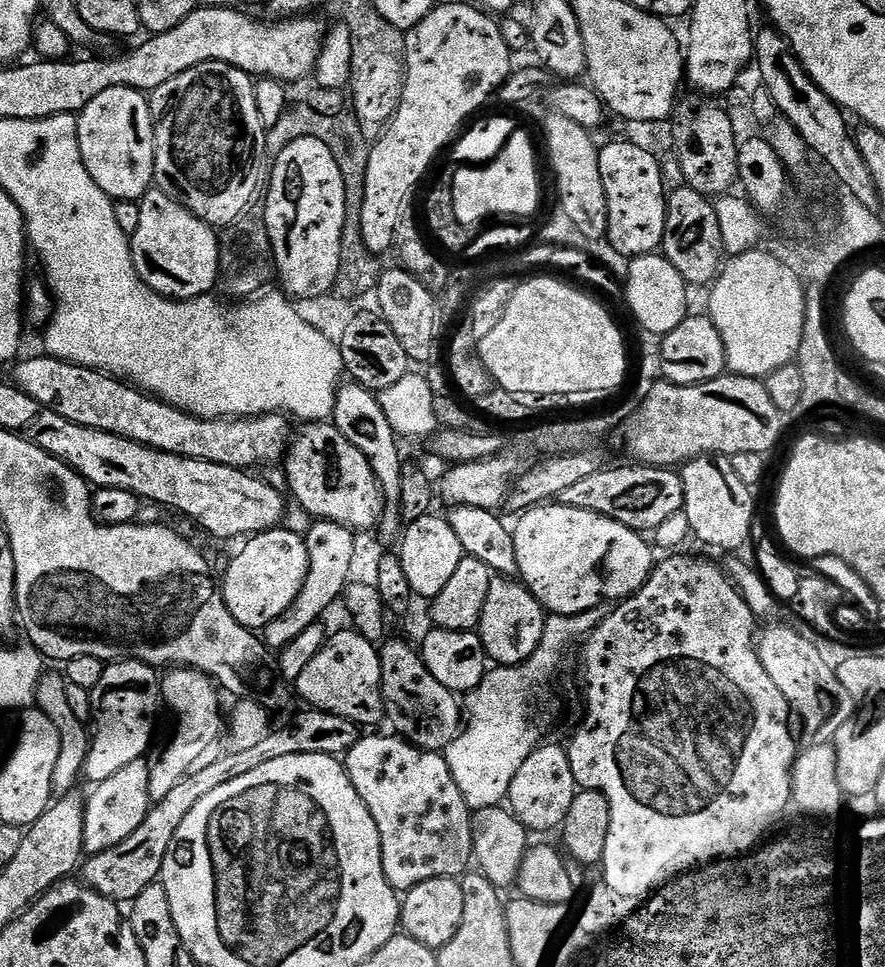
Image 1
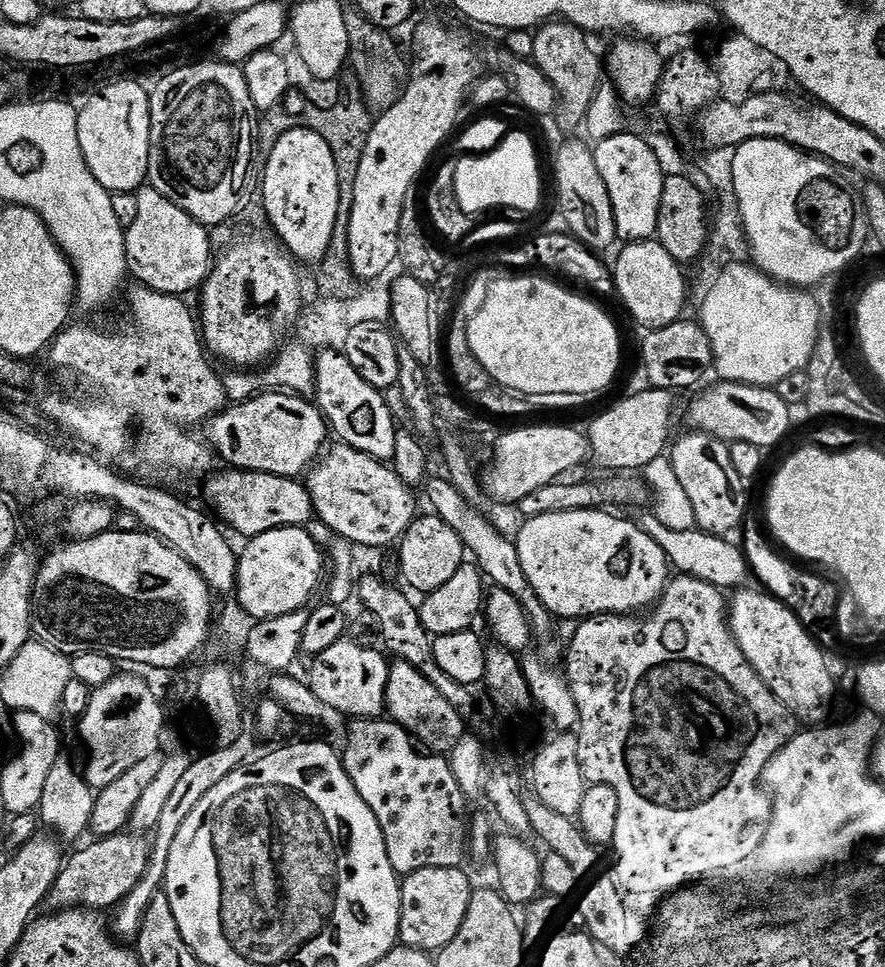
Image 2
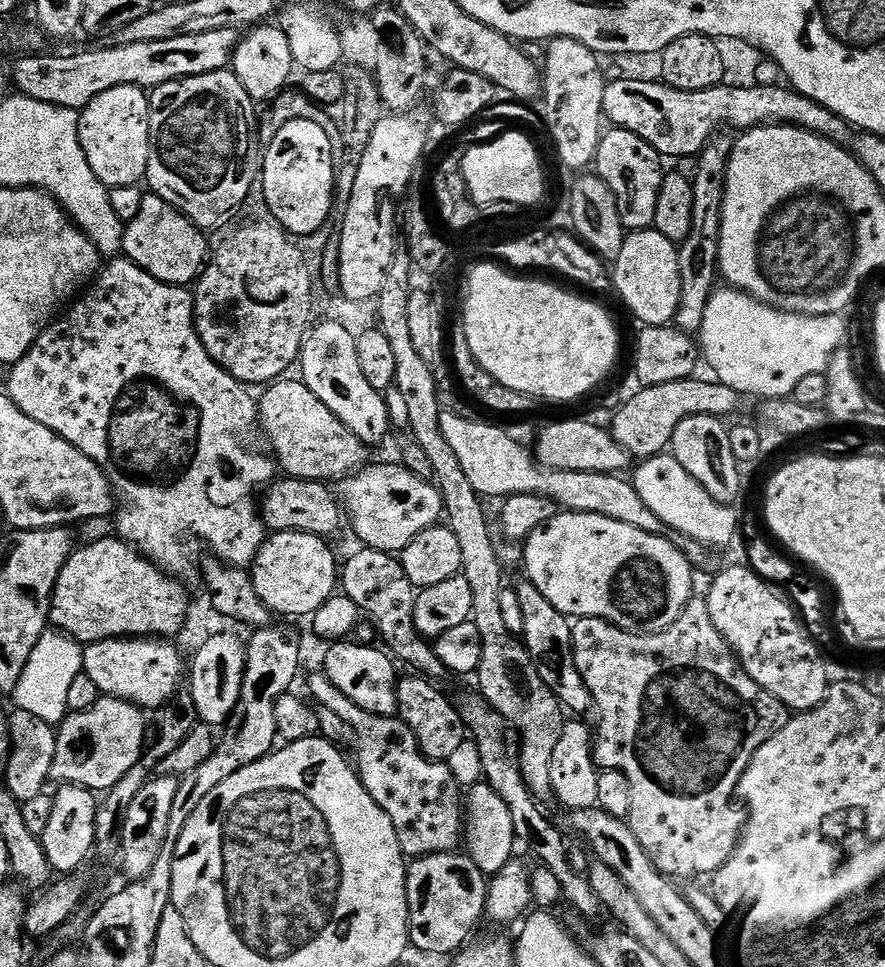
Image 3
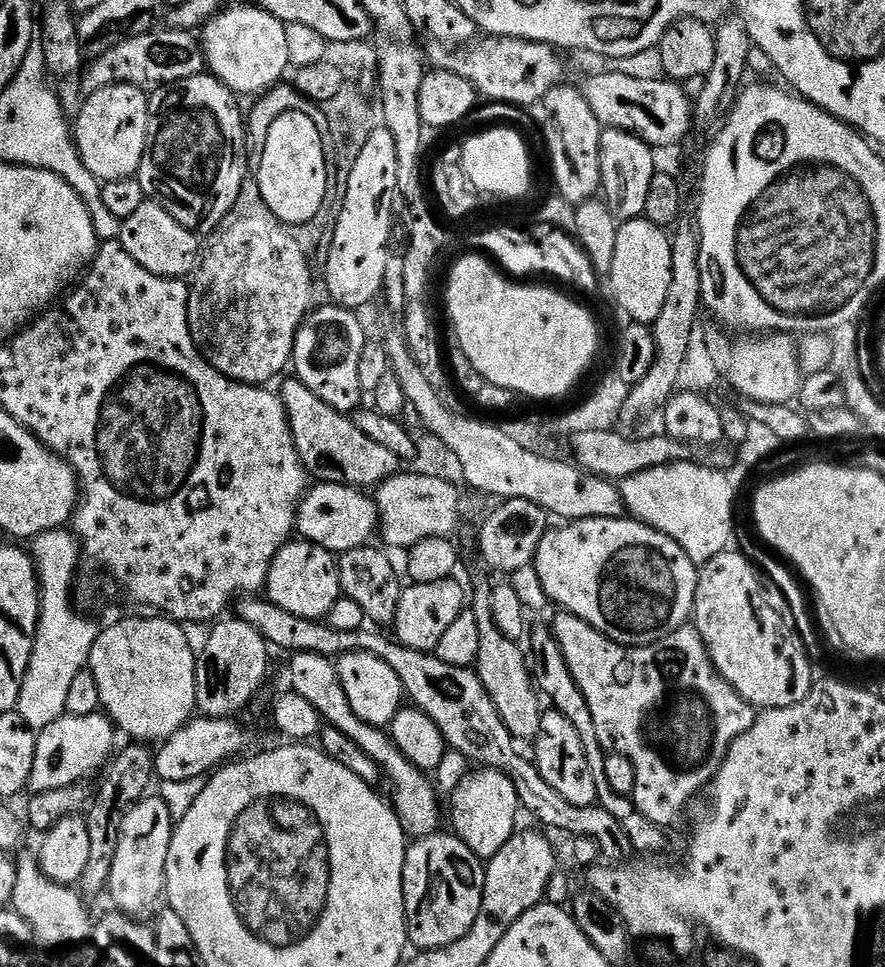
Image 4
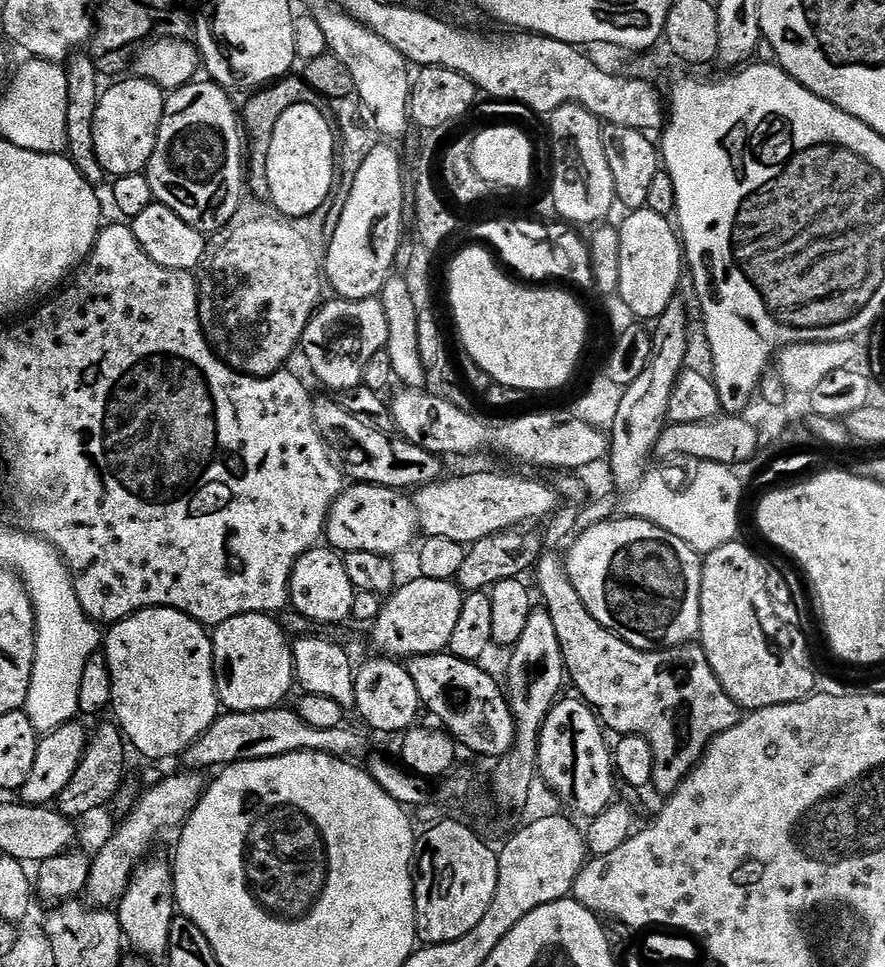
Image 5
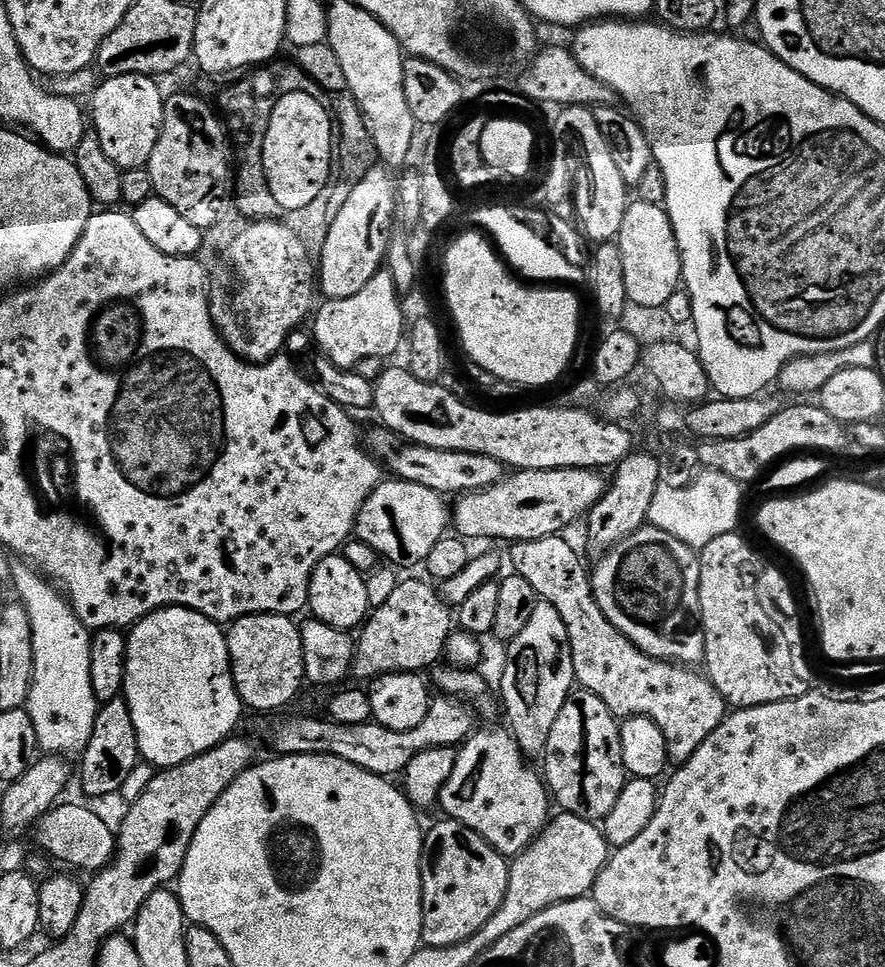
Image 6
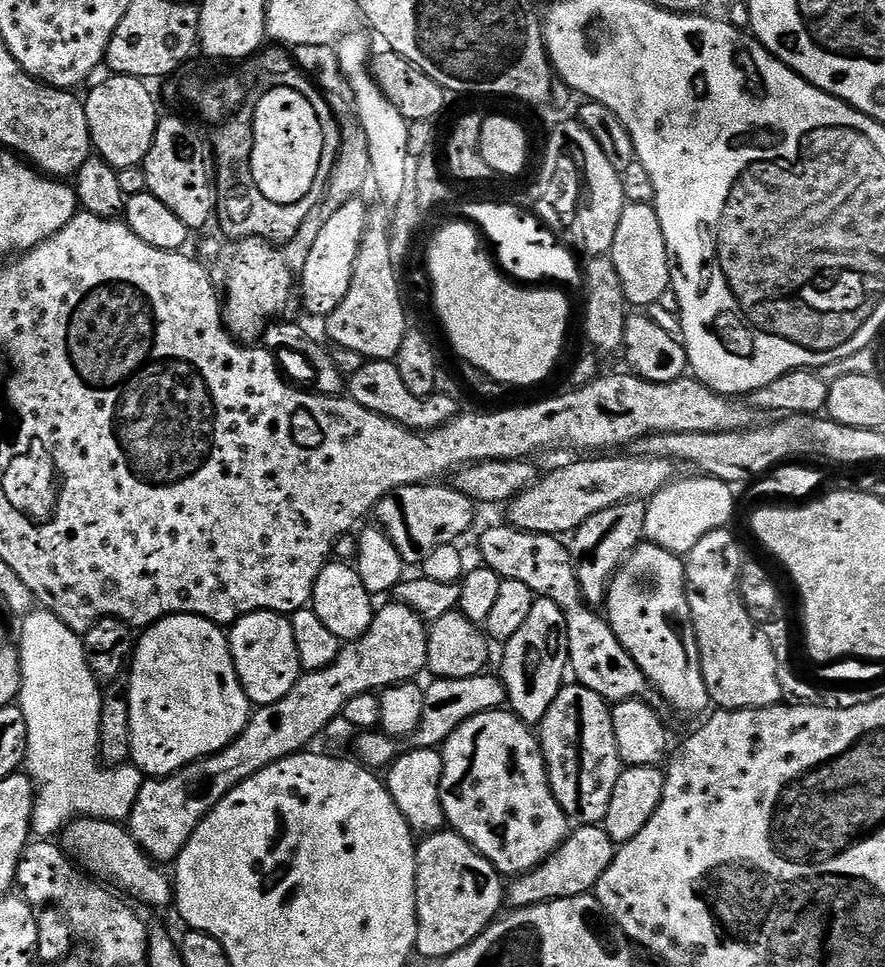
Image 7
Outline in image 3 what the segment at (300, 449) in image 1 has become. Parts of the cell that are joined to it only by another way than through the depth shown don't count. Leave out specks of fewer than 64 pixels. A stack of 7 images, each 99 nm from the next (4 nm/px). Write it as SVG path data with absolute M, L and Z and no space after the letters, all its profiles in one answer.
M369 463L338 484L343 515L347 523L348 520L352 523L360 544L391 554L400 554L422 531L439 525L445 515L443 498L435 483L423 481L406 467L396 464Z

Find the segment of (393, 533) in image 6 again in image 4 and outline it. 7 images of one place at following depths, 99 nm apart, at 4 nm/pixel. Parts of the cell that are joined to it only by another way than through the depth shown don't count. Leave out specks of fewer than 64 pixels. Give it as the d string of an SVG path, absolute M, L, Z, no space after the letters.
M313 483L304 493L300 508L296 512L299 535L333 554L343 554L365 547L375 532L377 535L380 523L380 511L376 508L375 499L367 491L354 488L351 484Z

